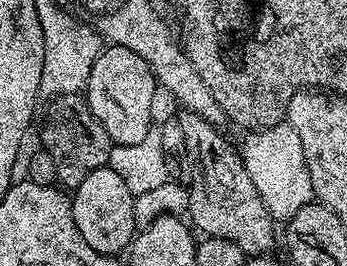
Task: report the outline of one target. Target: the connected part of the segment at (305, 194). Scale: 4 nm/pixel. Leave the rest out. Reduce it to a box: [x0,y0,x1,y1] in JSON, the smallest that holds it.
[239,122,314,222]

